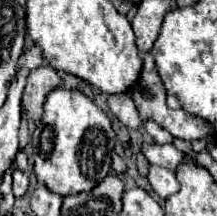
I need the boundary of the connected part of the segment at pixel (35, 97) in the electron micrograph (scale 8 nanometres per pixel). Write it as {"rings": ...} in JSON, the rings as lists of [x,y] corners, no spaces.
{"rings":[[[41,65],[29,73],[25,93],[23,93],[23,105],[25,105],[29,119],[33,119],[35,123],[41,121],[45,97],[61,85],[63,85],[63,81],[61,81],[59,73],[49,65]]]}

